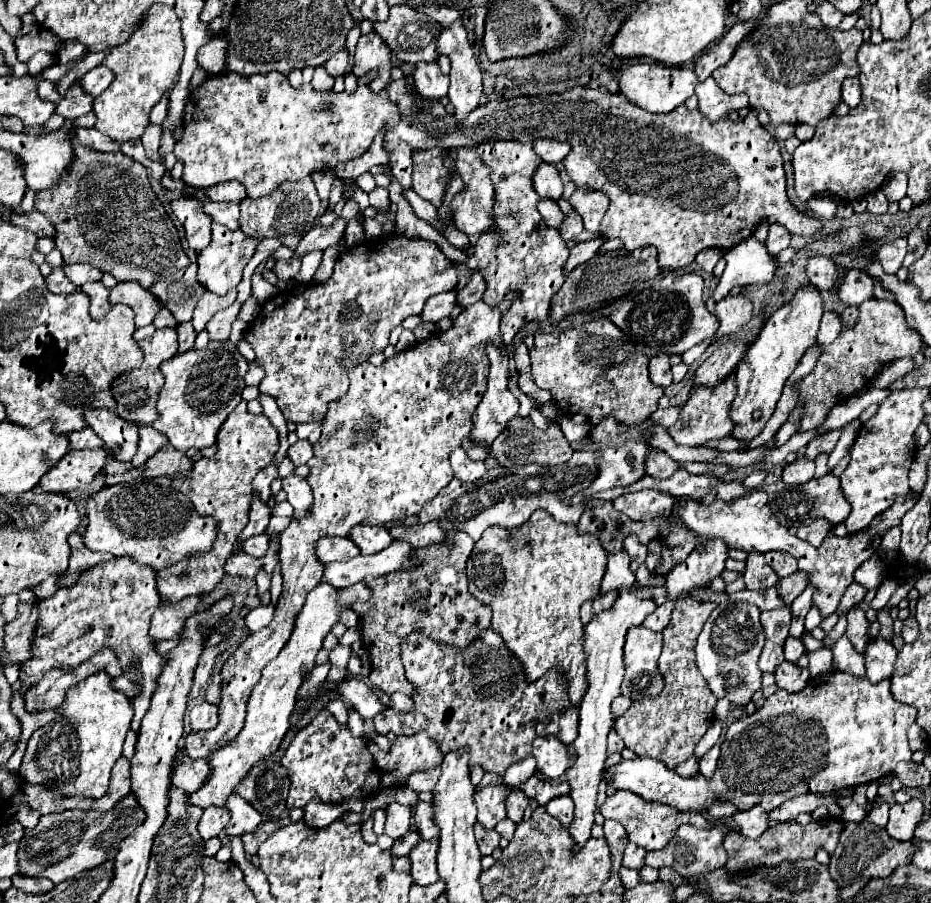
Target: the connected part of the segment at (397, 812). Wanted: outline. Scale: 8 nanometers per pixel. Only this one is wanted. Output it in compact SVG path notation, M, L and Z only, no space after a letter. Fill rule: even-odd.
M391 803L387 809L387 821L385 821L385 835L399 839L403 833L411 829L411 807Z

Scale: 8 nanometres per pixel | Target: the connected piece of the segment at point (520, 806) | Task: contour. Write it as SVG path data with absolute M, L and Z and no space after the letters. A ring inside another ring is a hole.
M509 791L509 797L507 797L505 805L507 805L507 817L511 821L519 823L521 817L523 817L523 811L527 807L527 797L521 791Z

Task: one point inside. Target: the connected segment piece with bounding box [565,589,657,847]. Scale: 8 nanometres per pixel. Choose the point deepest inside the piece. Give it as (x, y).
(604, 637)

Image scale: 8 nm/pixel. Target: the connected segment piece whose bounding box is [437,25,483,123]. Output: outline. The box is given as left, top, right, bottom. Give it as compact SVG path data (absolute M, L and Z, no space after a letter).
M459 25L445 29L437 41L439 55L451 59L449 103L455 107L455 121L461 123L481 103L481 69L467 41L467 31Z

